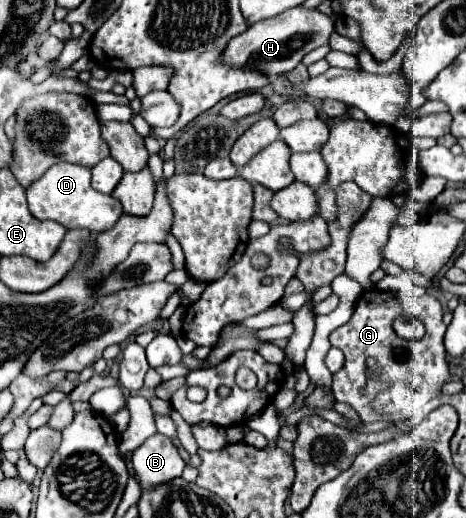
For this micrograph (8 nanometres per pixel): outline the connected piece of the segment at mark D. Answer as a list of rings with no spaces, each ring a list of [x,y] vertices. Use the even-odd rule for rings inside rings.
[[[61,161],[53,167],[49,167],[49,171],[41,179],[37,179],[33,187],[27,189],[27,201],[29,201],[31,215],[41,221],[45,221],[45,219],[57,221],[65,229],[85,227],[85,229],[91,229],[93,233],[111,229],[123,213],[121,203],[115,201],[111,195],[97,193],[91,187],[89,177],[91,177],[91,169],[83,167],[83,165],[73,165],[73,163]]]

